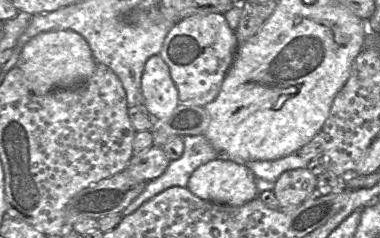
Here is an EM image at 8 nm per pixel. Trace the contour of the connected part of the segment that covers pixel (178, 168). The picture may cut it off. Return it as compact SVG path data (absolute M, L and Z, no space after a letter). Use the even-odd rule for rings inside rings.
M189 135L182 139L182 156L170 161L161 176L147 183L143 192L122 211L123 217L134 213L142 204L168 188L186 187L190 176L199 166L218 158L217 152L204 135Z

